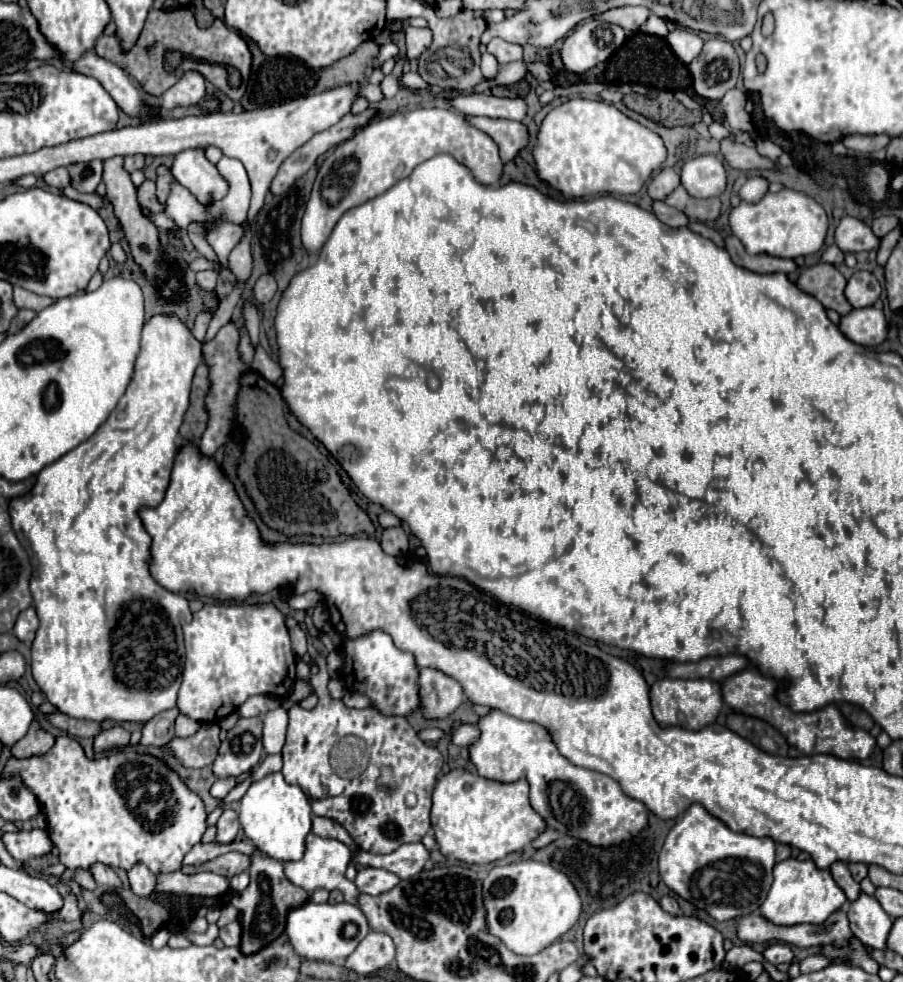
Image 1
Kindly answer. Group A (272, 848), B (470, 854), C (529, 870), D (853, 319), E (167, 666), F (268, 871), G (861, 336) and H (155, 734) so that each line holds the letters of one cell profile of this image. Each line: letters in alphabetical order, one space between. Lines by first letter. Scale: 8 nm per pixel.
A
B
C
D G
E
F
H

